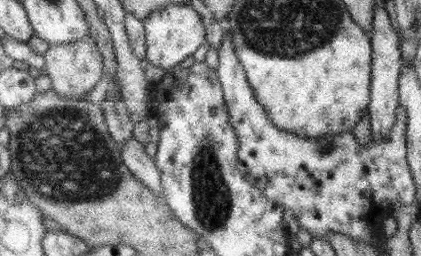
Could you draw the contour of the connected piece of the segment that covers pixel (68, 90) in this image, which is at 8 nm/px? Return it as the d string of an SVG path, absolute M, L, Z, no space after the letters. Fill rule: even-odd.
M90 36L77 39L70 45L56 45L43 56L46 60L44 73L52 78L54 90L63 98L82 99L86 91L98 85L98 81L102 79L102 73L105 73L105 58L98 50L97 43Z

